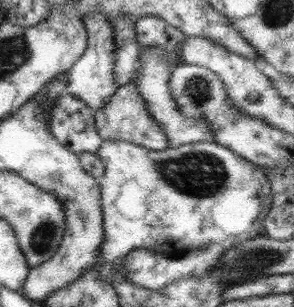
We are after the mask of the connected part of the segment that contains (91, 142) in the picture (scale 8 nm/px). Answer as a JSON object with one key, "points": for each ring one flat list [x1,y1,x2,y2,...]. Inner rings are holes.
{"points":[[63,94,51,107,50,133,71,153,96,153,104,143,95,128,94,109,81,99]]}

